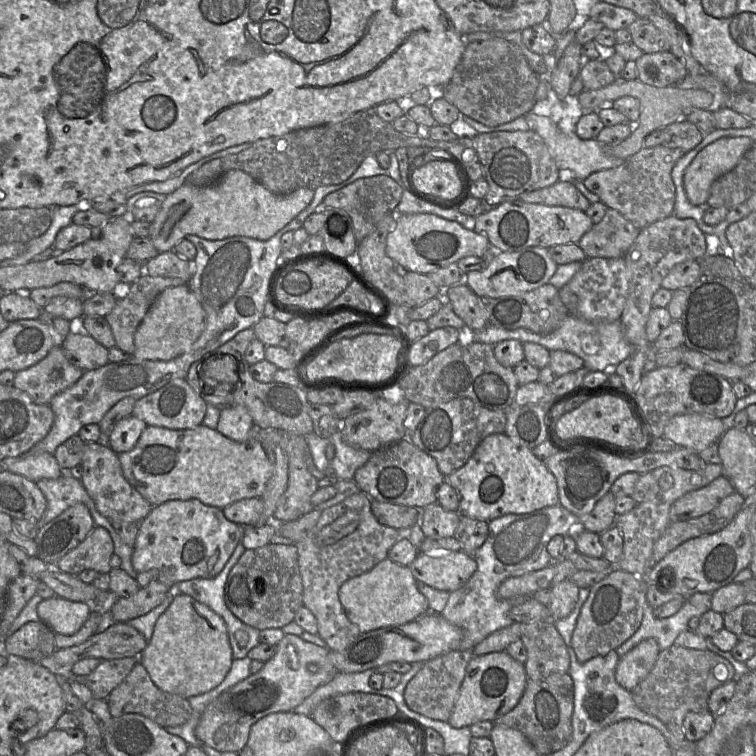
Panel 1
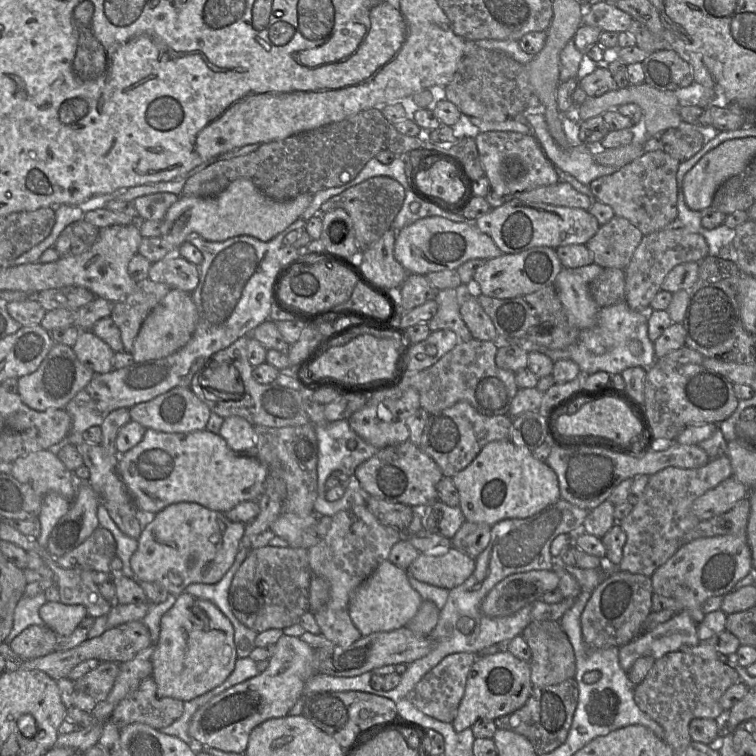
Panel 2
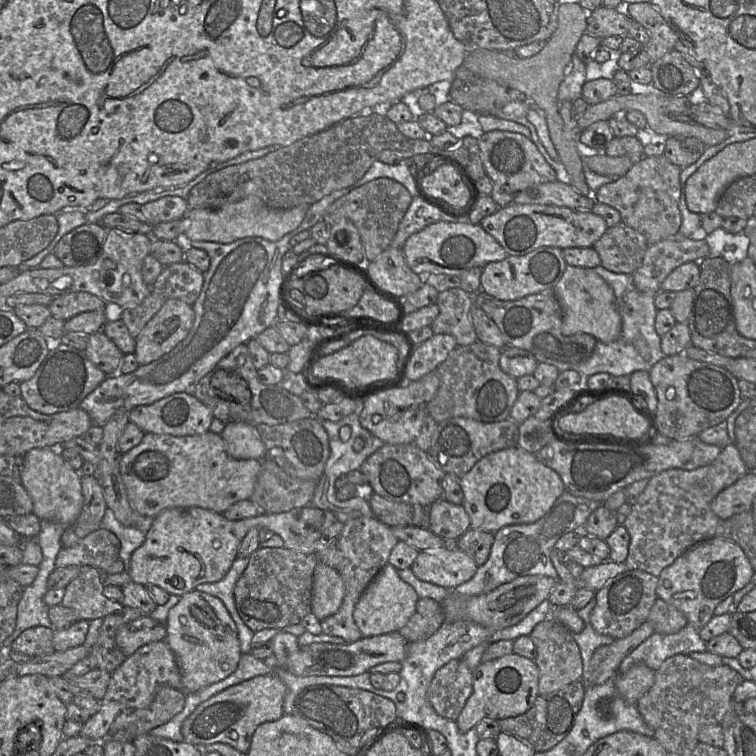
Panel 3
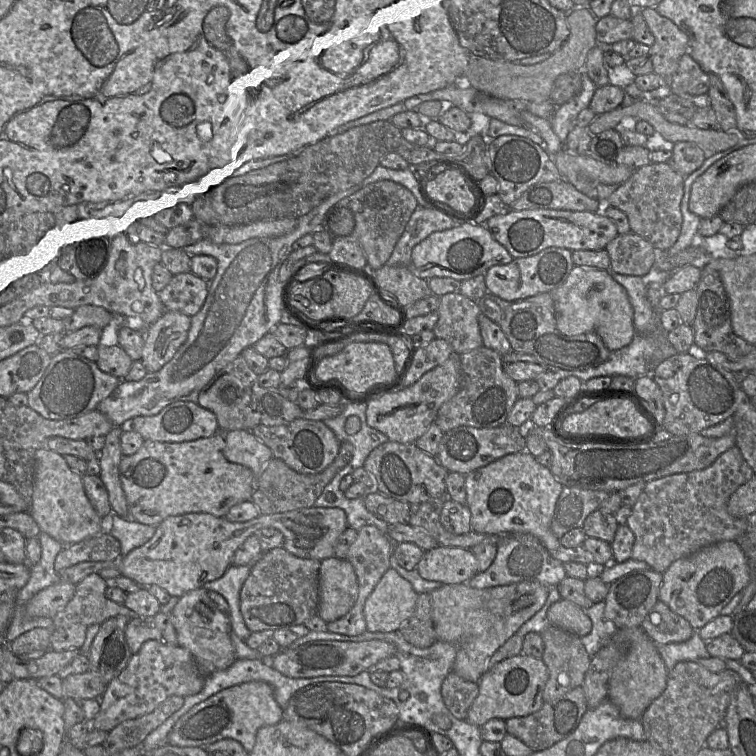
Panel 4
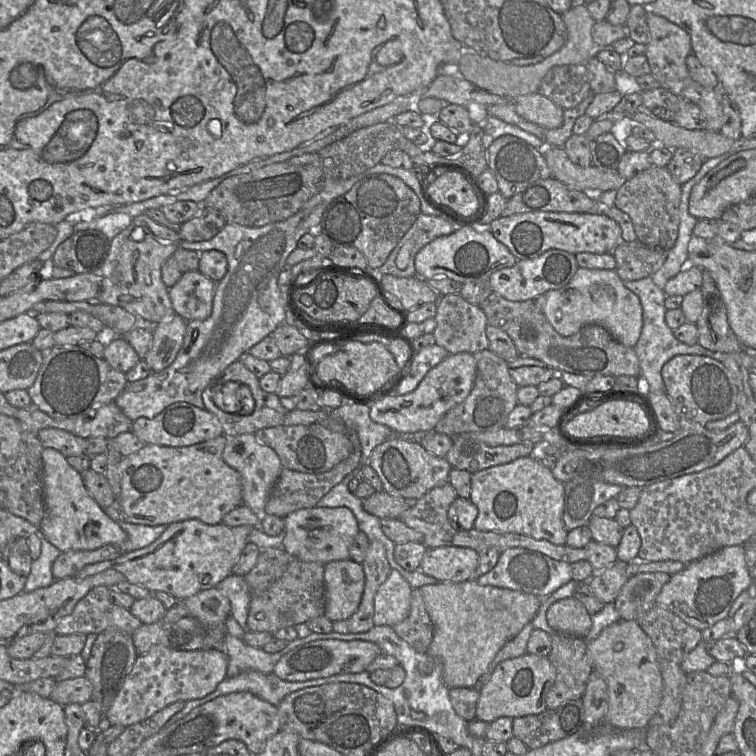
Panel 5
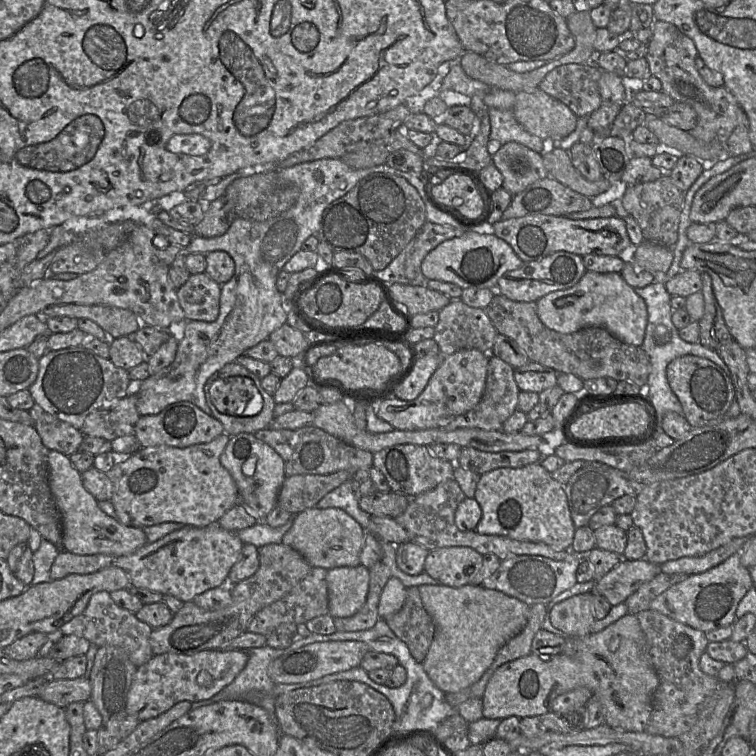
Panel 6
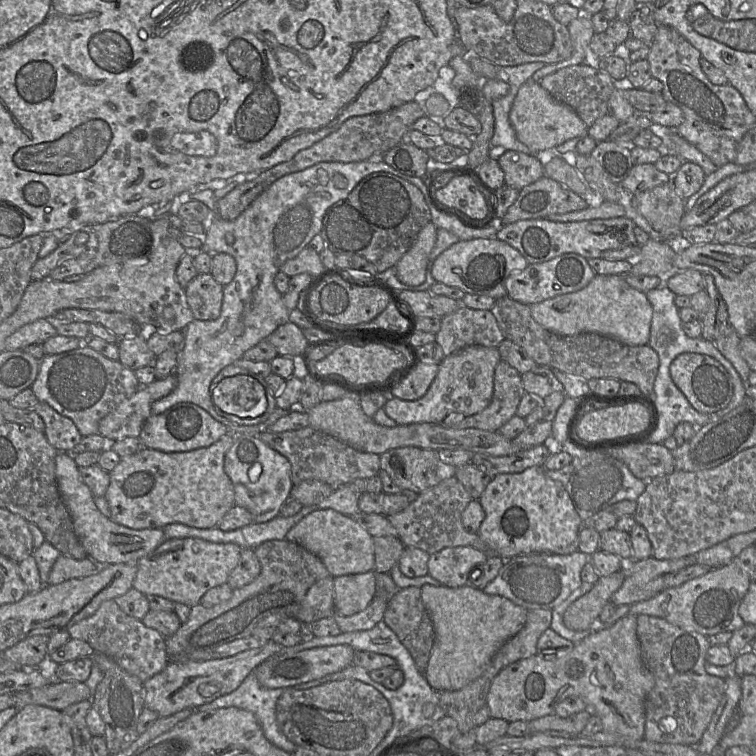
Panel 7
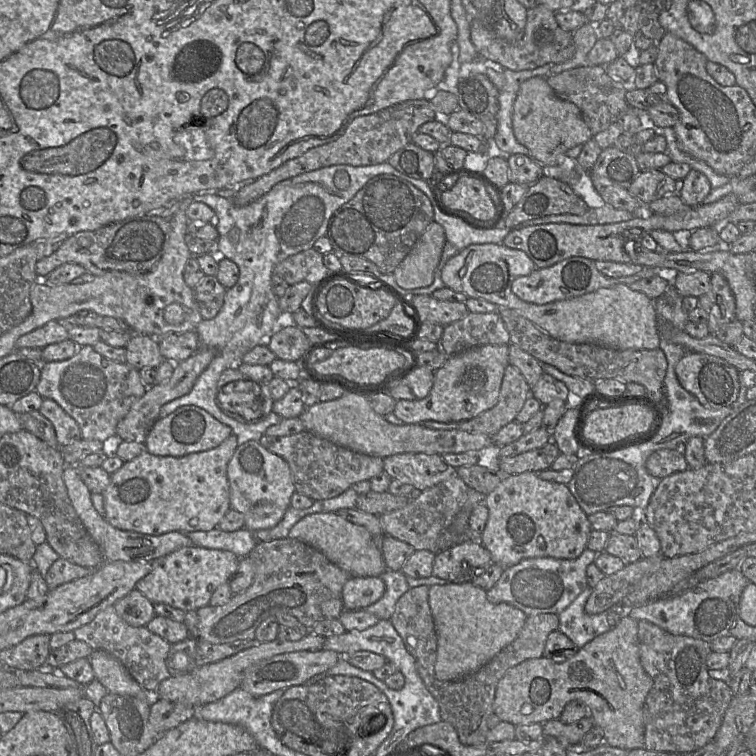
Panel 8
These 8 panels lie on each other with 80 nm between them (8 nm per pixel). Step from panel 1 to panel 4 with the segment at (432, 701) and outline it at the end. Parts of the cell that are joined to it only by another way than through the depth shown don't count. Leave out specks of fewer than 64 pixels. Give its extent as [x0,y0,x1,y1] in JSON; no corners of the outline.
[441,671,478,720]

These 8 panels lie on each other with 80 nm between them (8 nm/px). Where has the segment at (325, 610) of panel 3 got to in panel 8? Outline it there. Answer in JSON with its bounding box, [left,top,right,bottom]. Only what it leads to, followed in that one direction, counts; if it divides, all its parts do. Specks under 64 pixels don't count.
[341,577,385,611]

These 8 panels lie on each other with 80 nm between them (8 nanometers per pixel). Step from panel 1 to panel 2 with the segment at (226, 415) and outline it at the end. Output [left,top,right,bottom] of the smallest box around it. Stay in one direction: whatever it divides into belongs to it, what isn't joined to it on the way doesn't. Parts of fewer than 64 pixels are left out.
[219,416,256,453]

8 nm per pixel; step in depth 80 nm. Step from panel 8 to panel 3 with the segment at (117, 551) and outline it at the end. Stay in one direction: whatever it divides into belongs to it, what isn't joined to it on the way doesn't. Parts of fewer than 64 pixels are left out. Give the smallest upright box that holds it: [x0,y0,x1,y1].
[20,448,83,528]

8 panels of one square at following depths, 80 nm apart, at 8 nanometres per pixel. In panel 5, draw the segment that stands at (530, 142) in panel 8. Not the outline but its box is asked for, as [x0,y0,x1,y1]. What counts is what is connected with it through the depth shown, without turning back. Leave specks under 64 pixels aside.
[513,92,564,130]

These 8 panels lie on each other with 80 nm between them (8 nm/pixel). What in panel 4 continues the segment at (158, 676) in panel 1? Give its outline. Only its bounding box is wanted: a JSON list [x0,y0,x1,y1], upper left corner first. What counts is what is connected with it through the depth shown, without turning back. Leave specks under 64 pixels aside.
[172,588,236,676]

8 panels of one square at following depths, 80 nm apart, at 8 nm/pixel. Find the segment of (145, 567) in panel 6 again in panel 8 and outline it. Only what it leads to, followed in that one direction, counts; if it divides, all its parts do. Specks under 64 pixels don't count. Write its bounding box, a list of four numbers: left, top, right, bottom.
[135,545,240,611]

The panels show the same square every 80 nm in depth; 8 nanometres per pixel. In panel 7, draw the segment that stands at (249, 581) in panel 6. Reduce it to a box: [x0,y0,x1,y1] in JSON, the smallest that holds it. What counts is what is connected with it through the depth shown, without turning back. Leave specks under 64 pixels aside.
[165,539,331,662]

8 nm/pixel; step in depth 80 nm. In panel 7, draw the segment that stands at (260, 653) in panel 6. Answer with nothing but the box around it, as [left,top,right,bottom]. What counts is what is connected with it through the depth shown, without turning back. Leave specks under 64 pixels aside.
[196,670,297,754]

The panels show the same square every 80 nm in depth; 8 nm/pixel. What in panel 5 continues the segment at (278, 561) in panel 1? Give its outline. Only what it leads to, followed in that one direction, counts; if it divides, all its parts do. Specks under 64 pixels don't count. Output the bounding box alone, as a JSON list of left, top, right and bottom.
[247,559,325,632]

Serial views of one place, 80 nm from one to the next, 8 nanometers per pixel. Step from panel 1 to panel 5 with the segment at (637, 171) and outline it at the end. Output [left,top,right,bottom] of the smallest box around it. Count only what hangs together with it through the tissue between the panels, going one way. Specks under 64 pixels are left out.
[614,165,682,253]

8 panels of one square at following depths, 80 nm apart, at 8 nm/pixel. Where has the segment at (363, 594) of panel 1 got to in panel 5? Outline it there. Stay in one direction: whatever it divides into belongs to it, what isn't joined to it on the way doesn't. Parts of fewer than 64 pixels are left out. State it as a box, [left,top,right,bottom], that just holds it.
[374,569,412,626]

